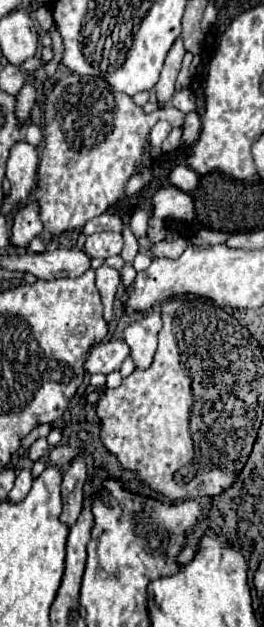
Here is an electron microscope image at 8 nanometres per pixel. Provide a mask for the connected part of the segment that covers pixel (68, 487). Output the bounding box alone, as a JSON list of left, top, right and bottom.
[59,459,87,527]

